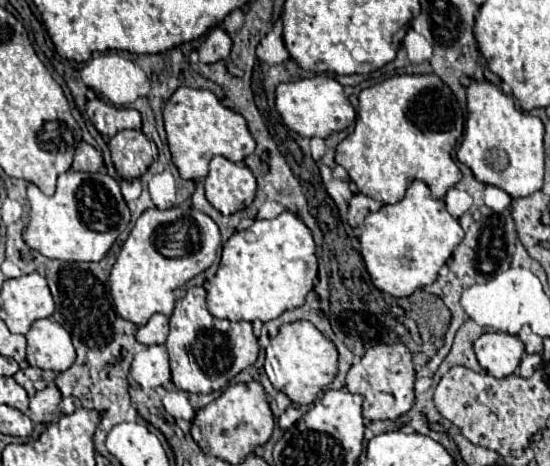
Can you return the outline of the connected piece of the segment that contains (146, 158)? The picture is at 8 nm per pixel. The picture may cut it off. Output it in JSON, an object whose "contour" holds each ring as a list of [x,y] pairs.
{"contour":[[[121,130],[109,140],[109,150],[115,170],[123,180],[141,178],[153,164],[153,154],[157,152],[155,142],[141,130]]]}

